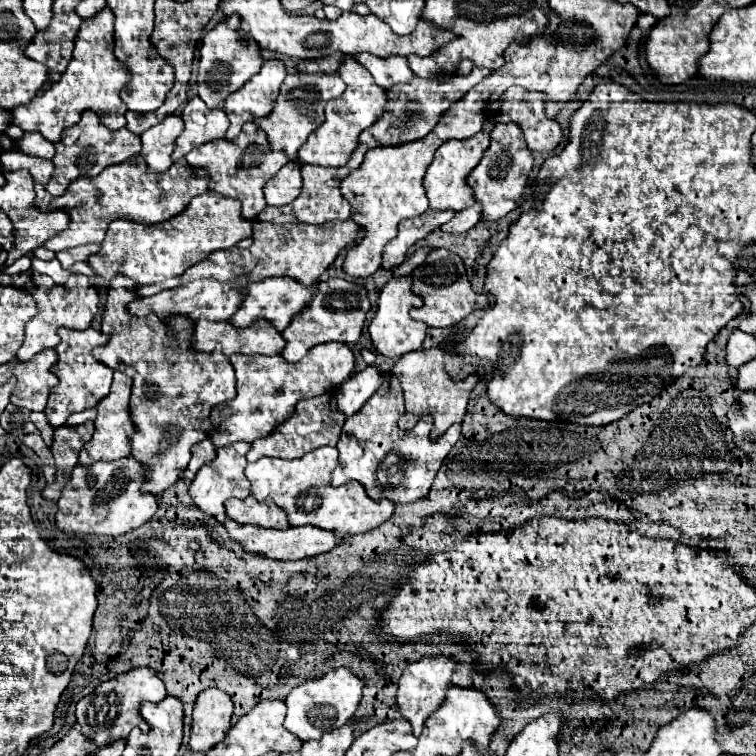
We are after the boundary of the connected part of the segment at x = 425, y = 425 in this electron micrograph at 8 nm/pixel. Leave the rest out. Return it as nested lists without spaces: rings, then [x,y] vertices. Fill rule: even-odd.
[[[386,374],[384,384],[378,388],[378,392],[366,400],[362,410],[358,410],[348,422],[342,426],[342,436],[338,442],[338,466],[332,472],[332,486],[342,486],[350,480],[358,480],[366,494],[374,500],[388,498],[394,504],[410,504],[414,500],[424,498],[432,482],[448,456],[448,452],[454,448],[454,444],[460,438],[460,424],[454,424],[446,430],[444,436],[440,436],[436,442],[430,440],[430,428],[432,428],[432,416],[422,416],[414,430],[402,432],[396,426],[398,416],[404,414],[404,398],[400,390],[400,382],[396,376]],[[388,454],[396,454],[404,466],[386,466],[384,458]]]

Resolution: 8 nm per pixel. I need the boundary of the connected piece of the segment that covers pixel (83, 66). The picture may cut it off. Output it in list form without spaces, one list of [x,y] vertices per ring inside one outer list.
[[[104,8],[98,16],[92,20],[84,20],[80,26],[80,32],[74,42],[74,54],[70,60],[70,66],[62,74],[60,82],[56,82],[50,90],[46,90],[42,96],[34,96],[28,104],[14,106],[10,110],[10,124],[20,126],[24,132],[40,132],[46,140],[58,142],[64,128],[74,126],[82,112],[94,110],[106,128],[120,130],[126,126],[126,106],[120,100],[120,90],[126,86],[130,74],[126,74],[126,68],[116,60],[114,56],[114,14]]]

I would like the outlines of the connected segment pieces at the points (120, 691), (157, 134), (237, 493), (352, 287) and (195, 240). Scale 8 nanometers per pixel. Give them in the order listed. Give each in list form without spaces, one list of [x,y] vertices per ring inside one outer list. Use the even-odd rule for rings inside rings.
[[[134,668],[114,680],[100,684],[94,694],[82,698],[76,704],[76,724],[80,726],[82,734],[86,734],[98,748],[102,748],[110,742],[124,740],[132,728],[150,730],[146,720],[140,716],[140,706],[142,702],[162,702],[162,698],[166,698],[166,688],[158,674],[154,674],[150,668]]]
[[[168,116],[162,124],[152,126],[146,130],[142,138],[142,158],[148,164],[148,170],[154,172],[166,172],[172,166],[172,152],[174,152],[174,142],[180,136],[184,128],[184,122],[180,116]]]
[[[234,442],[230,446],[224,446],[218,450],[216,458],[210,464],[204,464],[196,478],[190,484],[190,496],[194,500],[194,504],[208,516],[222,516],[224,514],[224,502],[228,498],[246,498],[250,496],[250,482],[244,476],[244,468],[246,468],[246,452],[250,450],[250,444],[246,442]]]
[[[344,278],[320,280],[318,294],[304,306],[304,310],[300,310],[300,314],[294,314],[292,322],[282,332],[286,346],[280,356],[292,364],[292,362],[302,360],[306,356],[306,352],[316,344],[326,344],[326,342],[356,344],[360,338],[360,332],[364,328],[368,310],[370,310],[370,300],[368,300],[368,292],[364,286],[348,282]]]
[[[206,190],[204,194],[196,196],[182,214],[162,224],[146,226],[130,220],[110,222],[100,250],[88,258],[88,264],[98,276],[108,280],[124,274],[138,284],[160,284],[166,278],[180,276],[214,250],[232,248],[244,238],[252,238],[252,222],[242,220],[240,202]]]

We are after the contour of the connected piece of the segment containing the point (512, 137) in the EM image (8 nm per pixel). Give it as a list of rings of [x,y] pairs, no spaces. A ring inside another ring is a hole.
[[[510,122],[494,126],[490,148],[484,152],[482,162],[466,178],[474,200],[482,204],[482,220],[494,222],[518,208],[518,200],[522,198],[528,184],[532,162],[532,152],[526,148],[526,142],[522,142],[522,130],[516,124]]]

